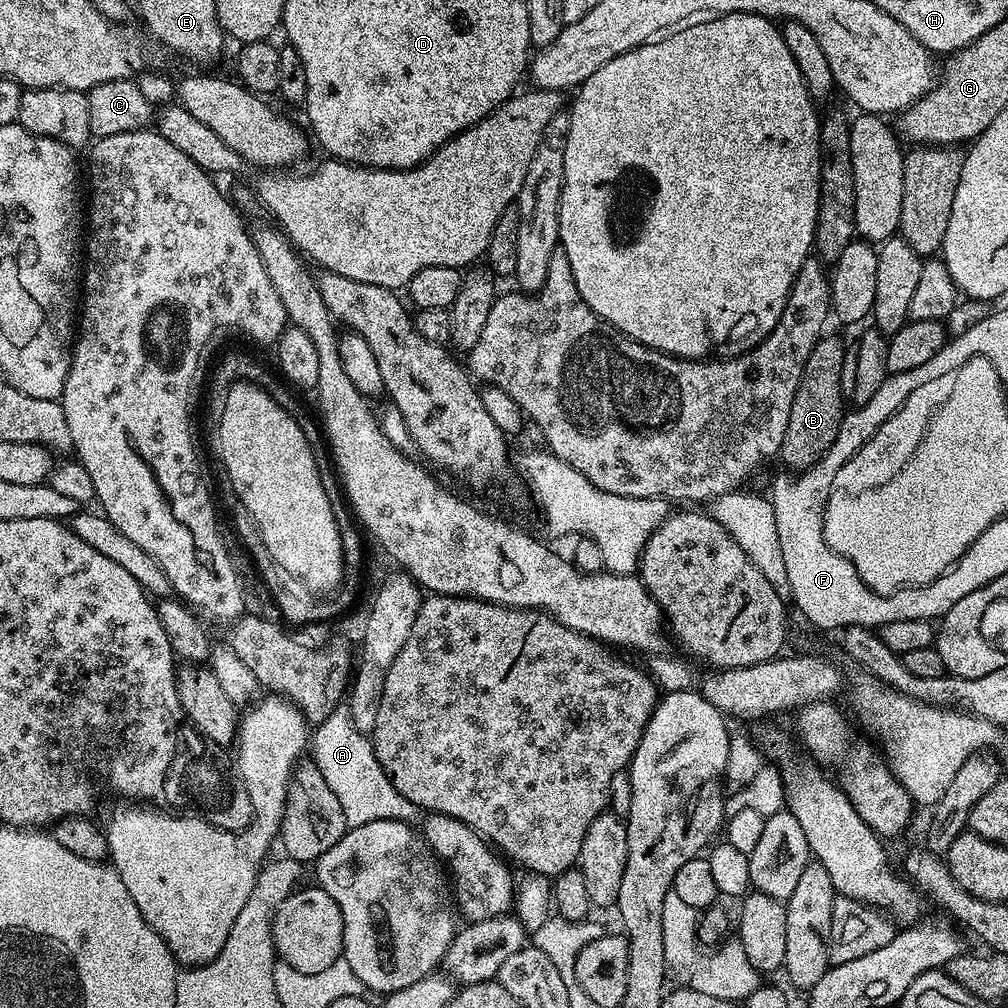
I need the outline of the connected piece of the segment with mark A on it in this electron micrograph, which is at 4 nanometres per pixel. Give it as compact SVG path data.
M337 706L321 724L315 725L310 752L313 752L311 755L318 770L322 770L322 778L326 778L330 790L334 790L338 803L342 805L342 814L346 814L349 828L379 820L408 822L413 819L412 815L417 815L416 805L392 785L386 770L382 770L371 739L360 732L358 726L354 726L347 707Z

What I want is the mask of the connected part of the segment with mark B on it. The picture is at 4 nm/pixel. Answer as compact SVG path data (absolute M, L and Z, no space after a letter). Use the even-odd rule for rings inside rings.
M825 334L810 350L798 390L794 394L794 406L790 406L790 422L786 426L786 438L782 438L779 459L793 473L813 468L830 450L834 438L838 438L838 426L846 411L846 398L842 394L842 362L846 345L836 336Z

